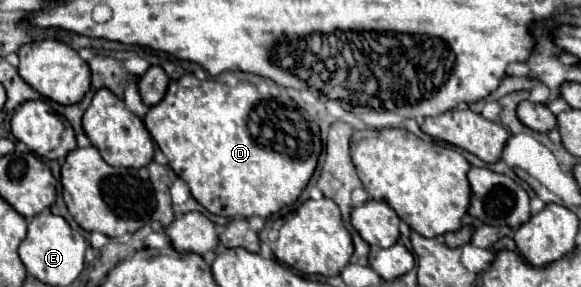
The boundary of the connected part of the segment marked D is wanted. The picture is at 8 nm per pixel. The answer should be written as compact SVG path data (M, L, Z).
M192 73L170 81L164 99L148 109L144 123L166 155L168 165L188 183L192 197L206 211L222 217L258 215L266 219L282 207L292 205L312 177L322 151L318 125L288 95L276 99L262 95L256 85L250 83L228 87L214 79L200 81Z

